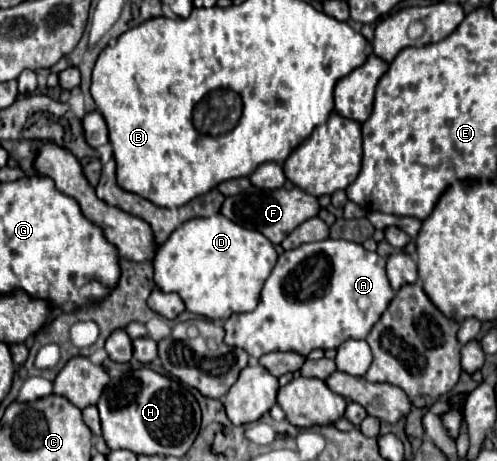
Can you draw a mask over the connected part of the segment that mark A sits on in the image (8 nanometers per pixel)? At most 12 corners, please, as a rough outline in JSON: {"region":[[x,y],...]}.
{"region":[[326,238],[278,256],[224,342],[254,358],[366,338],[386,258]]}

